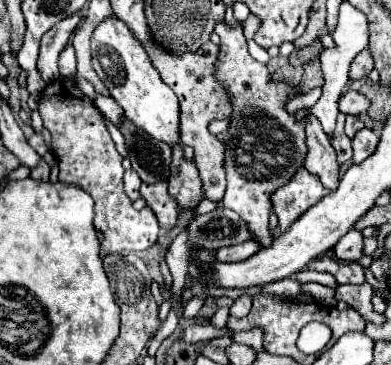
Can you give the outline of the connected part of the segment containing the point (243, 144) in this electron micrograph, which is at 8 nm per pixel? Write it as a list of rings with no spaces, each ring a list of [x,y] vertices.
[[[221,22],[215,26],[215,32],[221,38],[217,78],[227,84],[233,102],[233,120],[229,126],[229,144],[225,150],[227,190],[221,204],[237,212],[245,226],[249,226],[251,240],[265,248],[273,244],[273,232],[269,230],[269,198],[297,172],[297,168],[303,166],[305,120],[295,122],[295,118],[283,110],[283,104],[295,86],[269,80],[267,66],[253,60],[247,52],[241,24],[229,28],[225,22]]]

